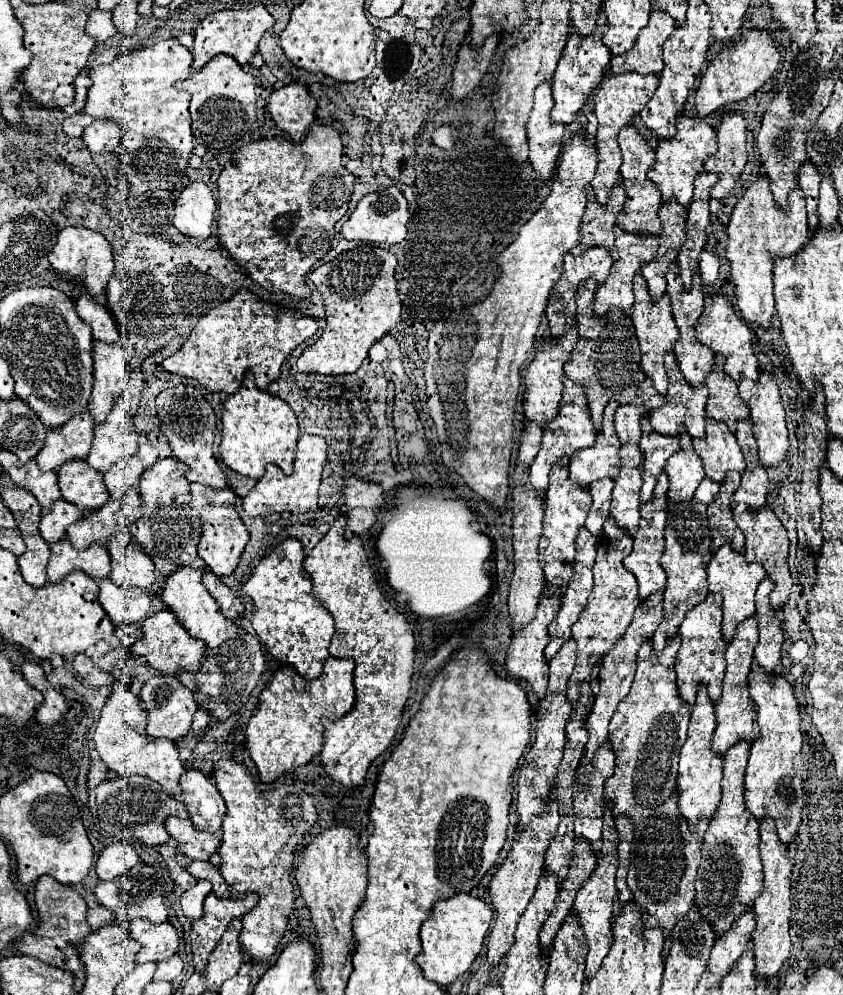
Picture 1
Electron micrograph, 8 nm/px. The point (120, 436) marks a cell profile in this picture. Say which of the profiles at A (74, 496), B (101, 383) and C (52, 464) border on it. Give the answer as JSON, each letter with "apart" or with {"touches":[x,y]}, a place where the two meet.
{"A":{"touches":[93,468]},"B":{"touches":[109,411]},"C":{"touches":[91,442]}}

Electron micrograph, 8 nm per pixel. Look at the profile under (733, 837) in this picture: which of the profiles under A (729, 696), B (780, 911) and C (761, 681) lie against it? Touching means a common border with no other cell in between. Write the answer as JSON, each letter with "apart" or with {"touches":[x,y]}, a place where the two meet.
{"A":{"touches":[735,743]},"B":{"touches":[762,863]},"C":{"touches":[744,786]}}

